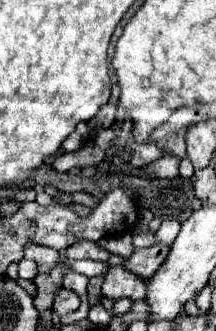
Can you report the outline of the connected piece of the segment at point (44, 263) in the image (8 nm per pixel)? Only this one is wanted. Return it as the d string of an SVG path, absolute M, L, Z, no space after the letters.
M28 242L24 244L24 258L30 258L38 264L38 272L50 272L56 266L58 260L58 250L36 244L36 242Z

